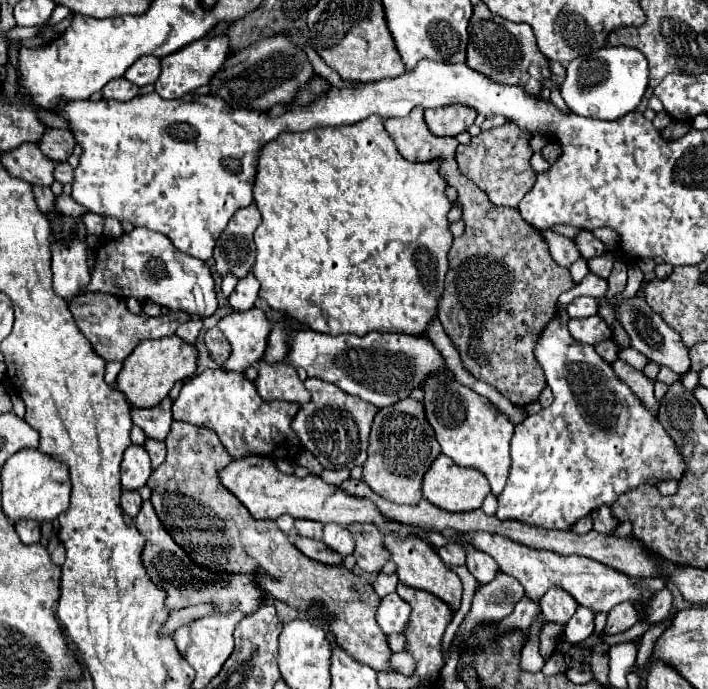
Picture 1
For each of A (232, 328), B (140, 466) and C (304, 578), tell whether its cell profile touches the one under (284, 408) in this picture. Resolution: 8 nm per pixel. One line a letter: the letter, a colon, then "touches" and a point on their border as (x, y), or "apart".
A: touches (232, 370)
B: apart
C: touches (212, 430)

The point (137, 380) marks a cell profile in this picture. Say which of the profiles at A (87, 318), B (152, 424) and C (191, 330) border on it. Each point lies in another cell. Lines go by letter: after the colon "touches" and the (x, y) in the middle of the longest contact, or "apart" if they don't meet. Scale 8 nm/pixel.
A: touches (145, 340)
B: touches (151, 406)
C: touches (184, 340)

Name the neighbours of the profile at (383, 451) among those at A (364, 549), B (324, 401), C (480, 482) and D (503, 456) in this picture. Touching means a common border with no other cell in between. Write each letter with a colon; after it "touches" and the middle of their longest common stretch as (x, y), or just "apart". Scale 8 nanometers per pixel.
A: apart
B: touches (368, 438)
C: touches (426, 473)
D: touches (431, 426)

